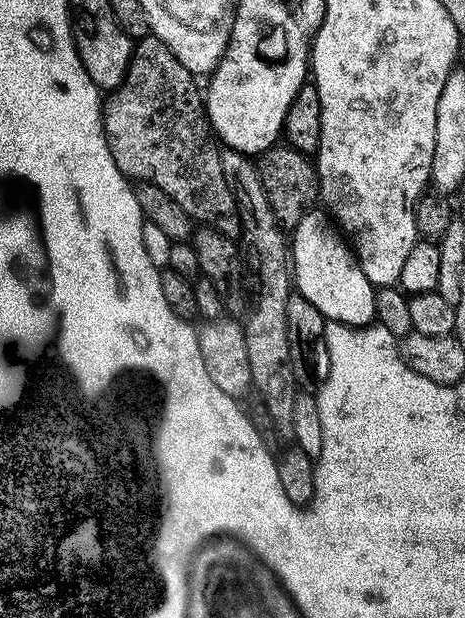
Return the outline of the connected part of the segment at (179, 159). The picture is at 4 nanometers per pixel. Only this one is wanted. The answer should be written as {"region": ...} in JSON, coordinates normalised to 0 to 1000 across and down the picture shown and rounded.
{"region":[[[323,53],[288,71],[282,102],[273,107],[273,123],[219,162],[222,214],[243,248],[243,261],[275,291],[327,296],[348,311],[381,325],[413,356],[462,367],[499,383],[514,380],[514,340],[505,337],[501,312],[484,299],[484,280],[475,280],[475,243],[454,201],[441,184],[441,160],[422,123],[411,120],[376,87],[335,57]]]}

